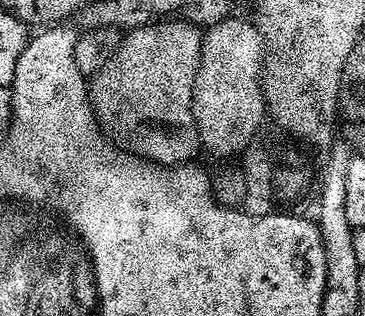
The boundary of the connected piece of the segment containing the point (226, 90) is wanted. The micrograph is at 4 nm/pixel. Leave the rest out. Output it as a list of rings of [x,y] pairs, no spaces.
[[[229,17],[211,24],[203,32],[200,41],[200,60],[198,73],[194,77],[192,112],[198,125],[201,148],[205,152],[208,150],[212,155],[224,155],[220,157],[236,157],[244,152],[246,145],[250,145],[250,141],[257,138],[259,131],[256,130],[259,129],[260,122],[266,119],[264,90],[260,84],[260,69],[264,66],[264,46],[255,22],[245,19]]]

